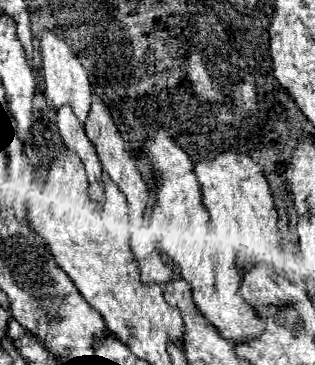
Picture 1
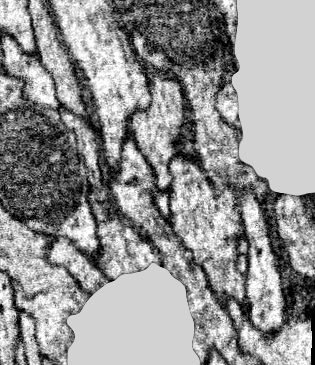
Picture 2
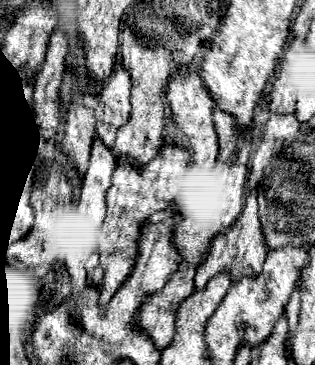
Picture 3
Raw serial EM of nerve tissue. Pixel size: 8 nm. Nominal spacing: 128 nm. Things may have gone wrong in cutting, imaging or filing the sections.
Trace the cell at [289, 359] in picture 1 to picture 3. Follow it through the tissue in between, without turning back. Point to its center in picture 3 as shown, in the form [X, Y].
[138, 191]

